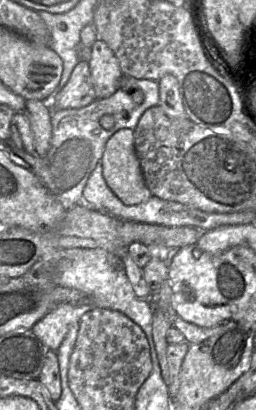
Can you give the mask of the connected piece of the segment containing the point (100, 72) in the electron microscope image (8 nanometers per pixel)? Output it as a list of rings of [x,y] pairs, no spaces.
[[[96,39],[93,46],[88,49],[88,62],[97,99],[113,95],[120,88],[123,77],[113,51],[104,41]]]

